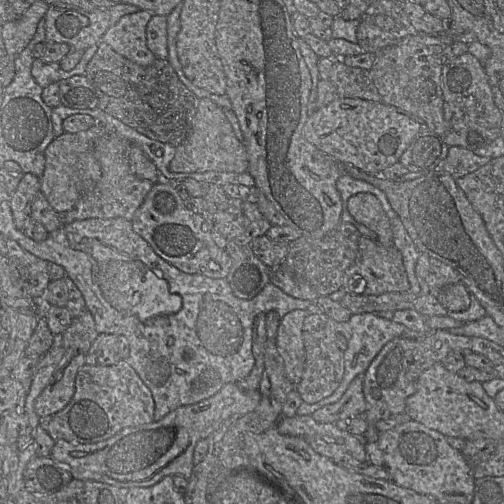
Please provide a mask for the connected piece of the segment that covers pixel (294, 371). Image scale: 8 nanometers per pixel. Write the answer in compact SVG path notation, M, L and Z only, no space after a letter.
M293 310L282 317L276 336L277 350L283 358L288 379L298 384L302 378L305 365L305 348L302 338L304 319L308 310Z

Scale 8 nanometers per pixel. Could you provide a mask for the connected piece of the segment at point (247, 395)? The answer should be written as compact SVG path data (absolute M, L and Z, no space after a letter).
M227 383L208 399L178 407L158 421L125 428L104 441L81 444L58 439L51 457L67 467L74 479L94 480L122 488L152 486L165 476L189 478L194 467L196 444L232 416L253 411L260 399L258 390L244 391L236 383Z

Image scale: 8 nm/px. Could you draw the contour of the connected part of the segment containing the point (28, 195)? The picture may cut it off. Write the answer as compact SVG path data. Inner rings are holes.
M25 173L10 199L10 206L17 228L24 231L26 224L31 219L32 204L40 191L41 178L32 173Z

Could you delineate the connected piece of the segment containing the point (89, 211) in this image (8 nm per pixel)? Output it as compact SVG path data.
M106 132L94 142L93 154L100 165L100 178L91 189L82 195L69 213L61 214L64 216L64 224L89 218L132 220L135 212L151 190L153 183L139 178L132 171L131 144L129 140L117 132Z

